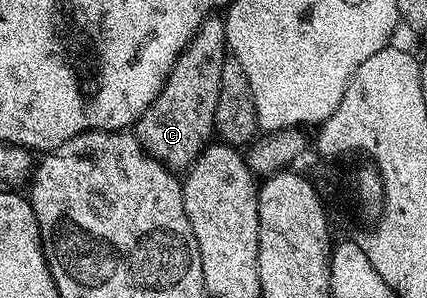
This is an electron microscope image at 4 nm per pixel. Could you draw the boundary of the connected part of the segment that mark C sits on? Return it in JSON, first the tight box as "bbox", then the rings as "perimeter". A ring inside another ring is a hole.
{"bbox":[135,17,225,171],"perimeter":[[[221,17],[207,18],[179,53],[155,101],[137,118],[135,134],[139,145],[143,145],[146,153],[155,157],[155,161],[162,163],[168,171],[188,171],[214,138],[215,105],[219,105],[219,85],[223,81],[225,58],[225,20]]]}

